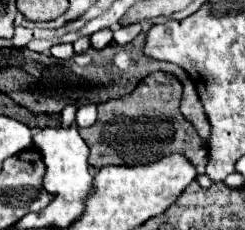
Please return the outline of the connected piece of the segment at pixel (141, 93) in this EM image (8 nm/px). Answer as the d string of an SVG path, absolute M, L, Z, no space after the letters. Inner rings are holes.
M153 72L133 88L133 94L125 94L121 98L99 104L99 118L95 126L81 130L81 138L91 150L89 164L95 168L107 164L133 166L153 162L171 152L179 152L193 162L197 174L205 174L209 146L201 140L193 124L187 122L187 118L181 114L181 94L183 84L173 74Z

